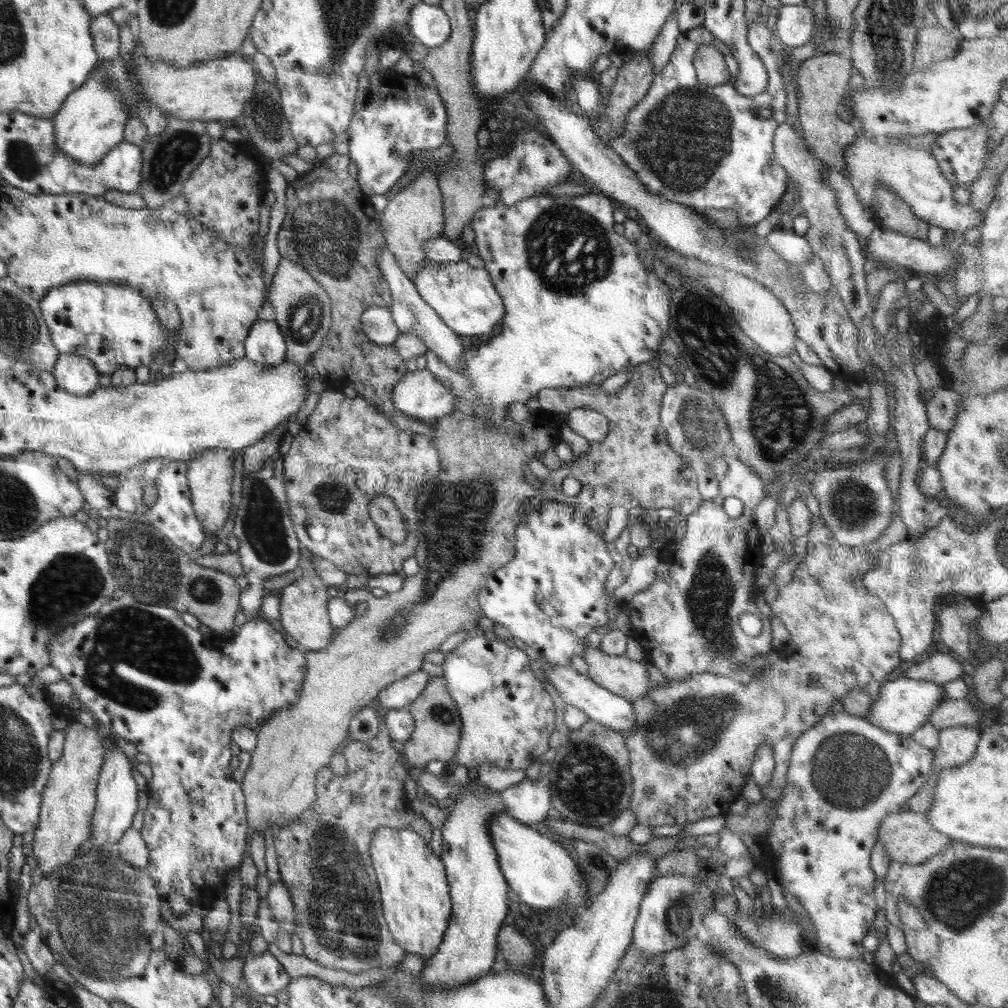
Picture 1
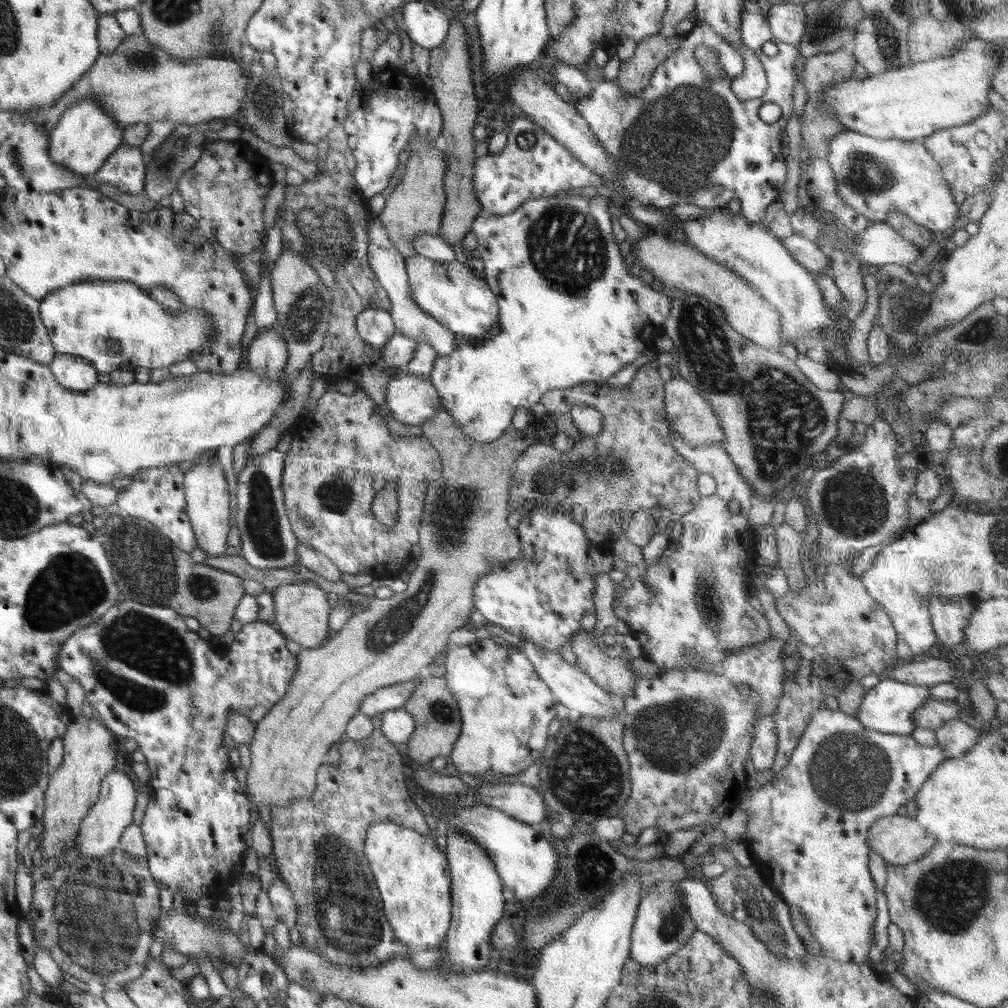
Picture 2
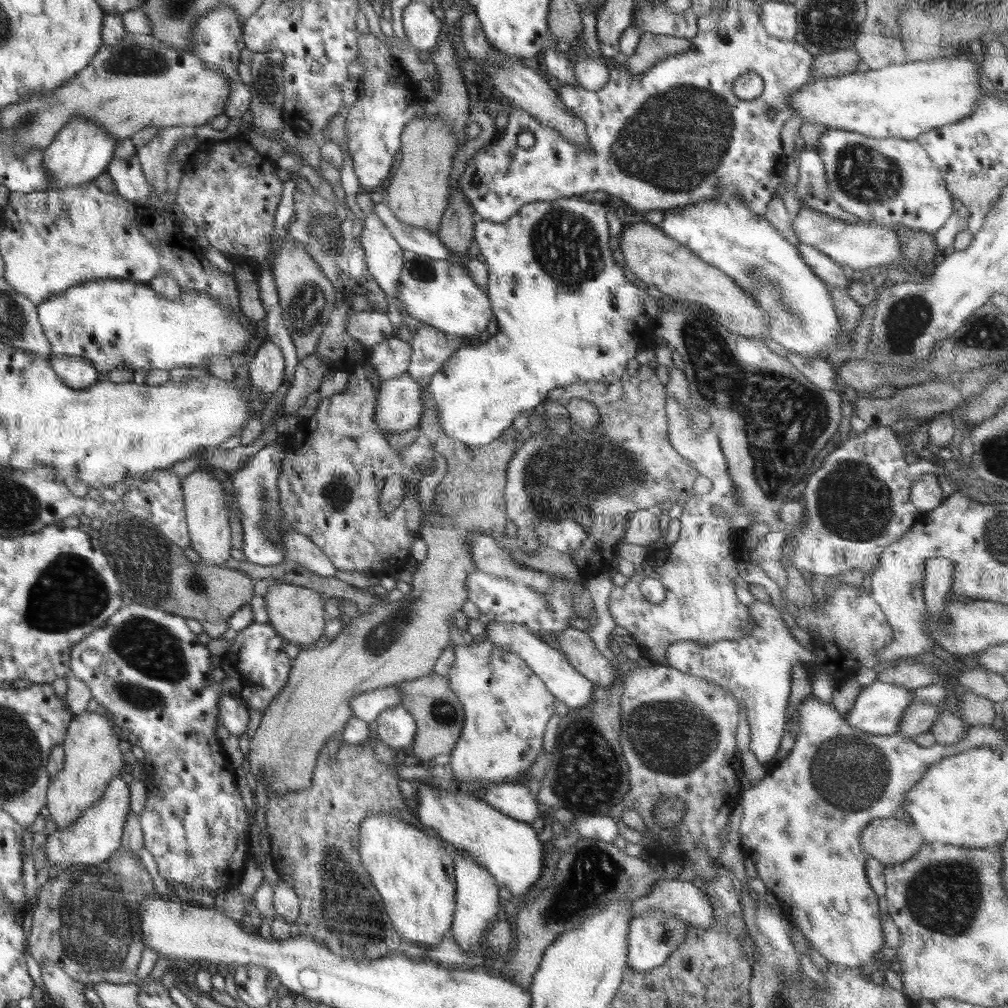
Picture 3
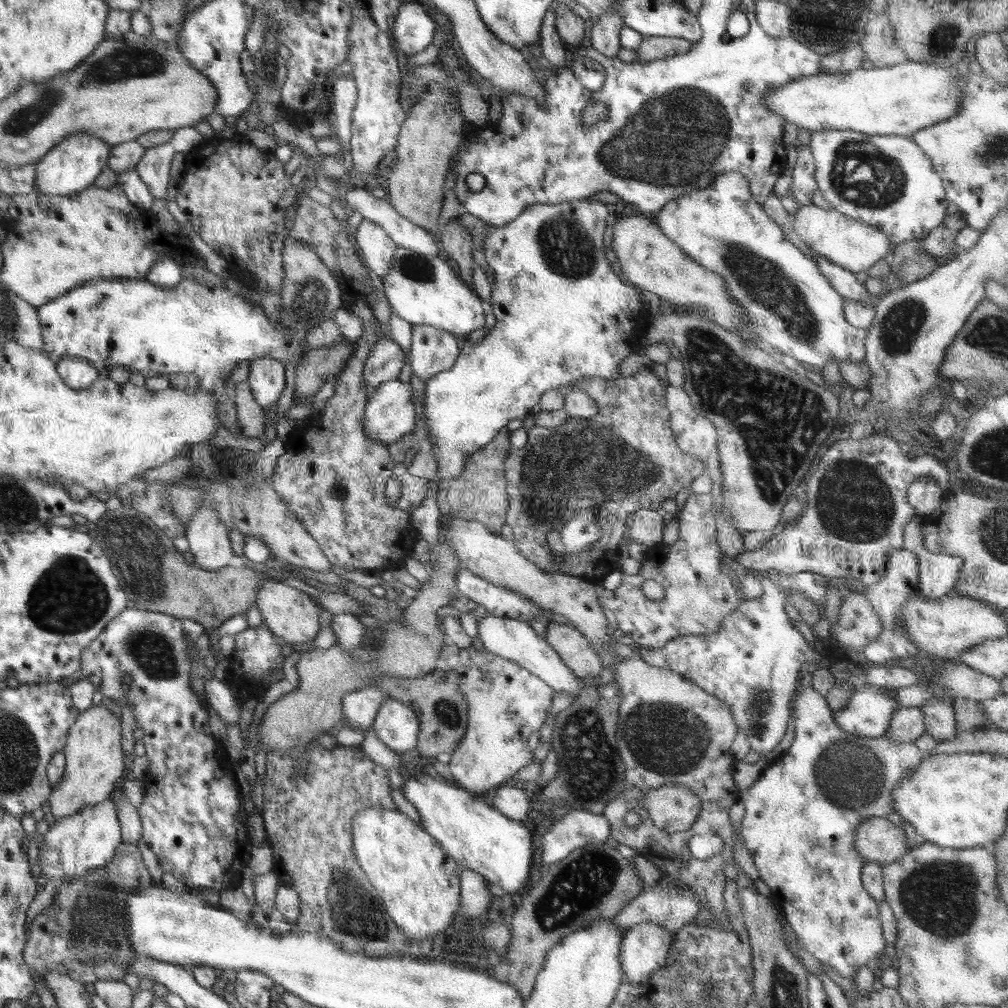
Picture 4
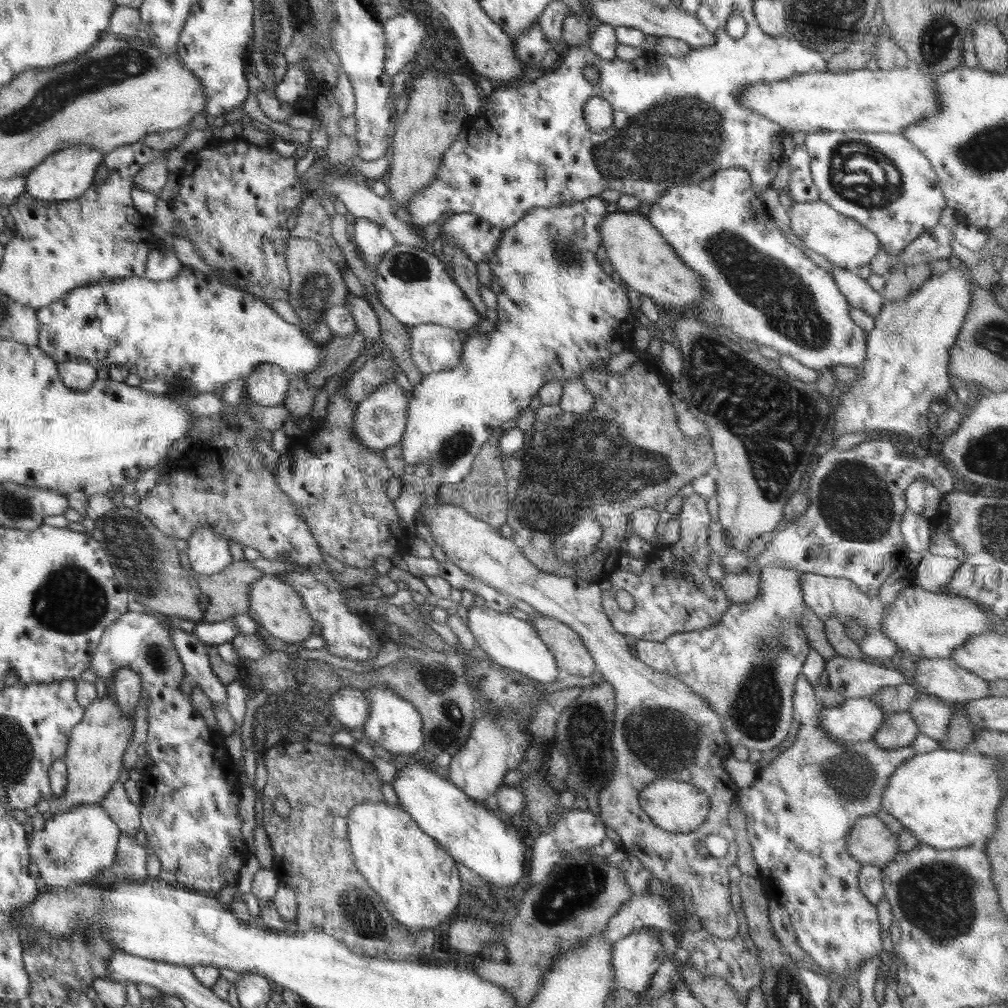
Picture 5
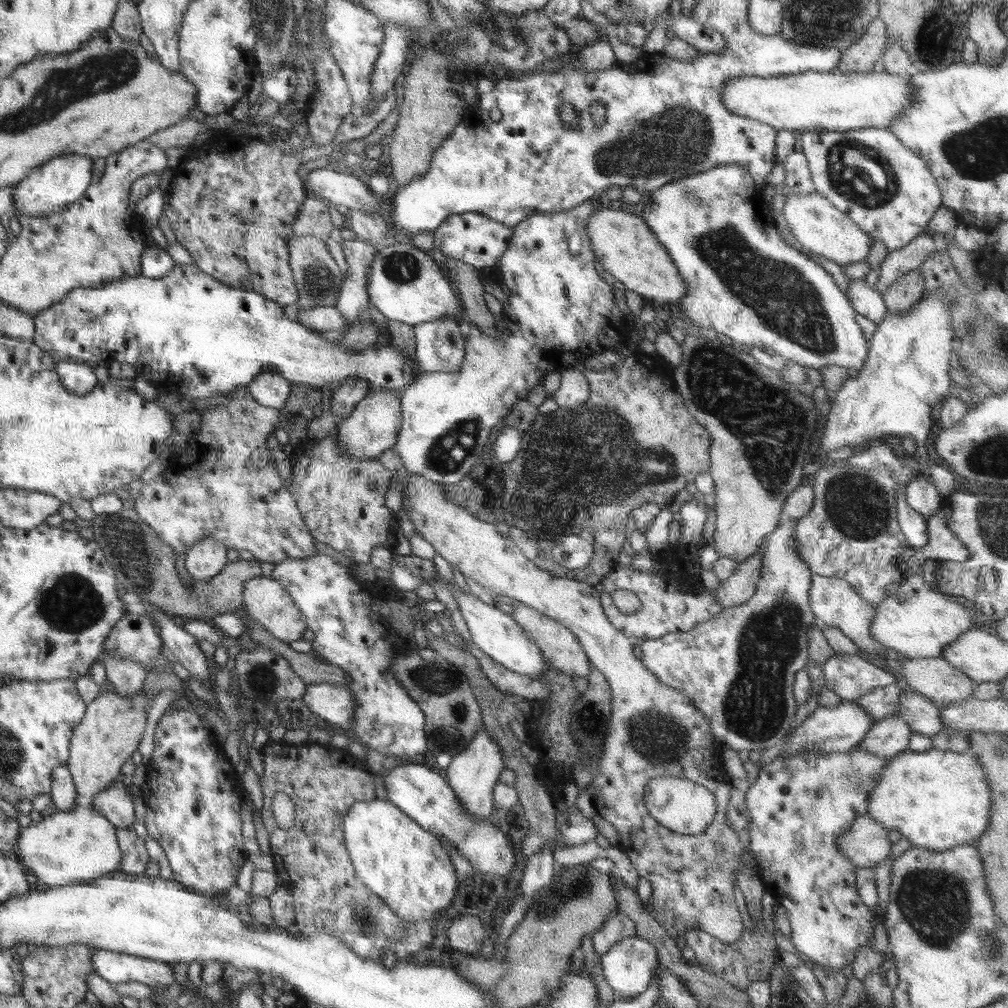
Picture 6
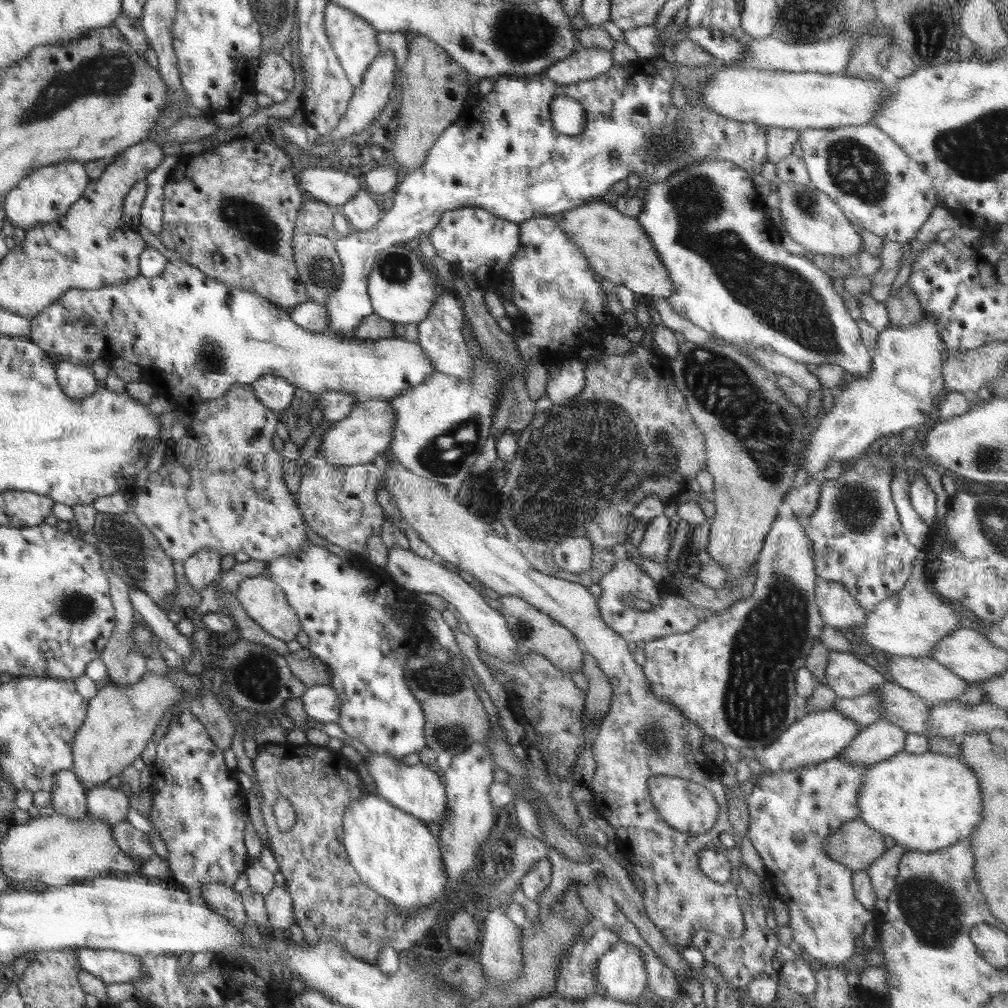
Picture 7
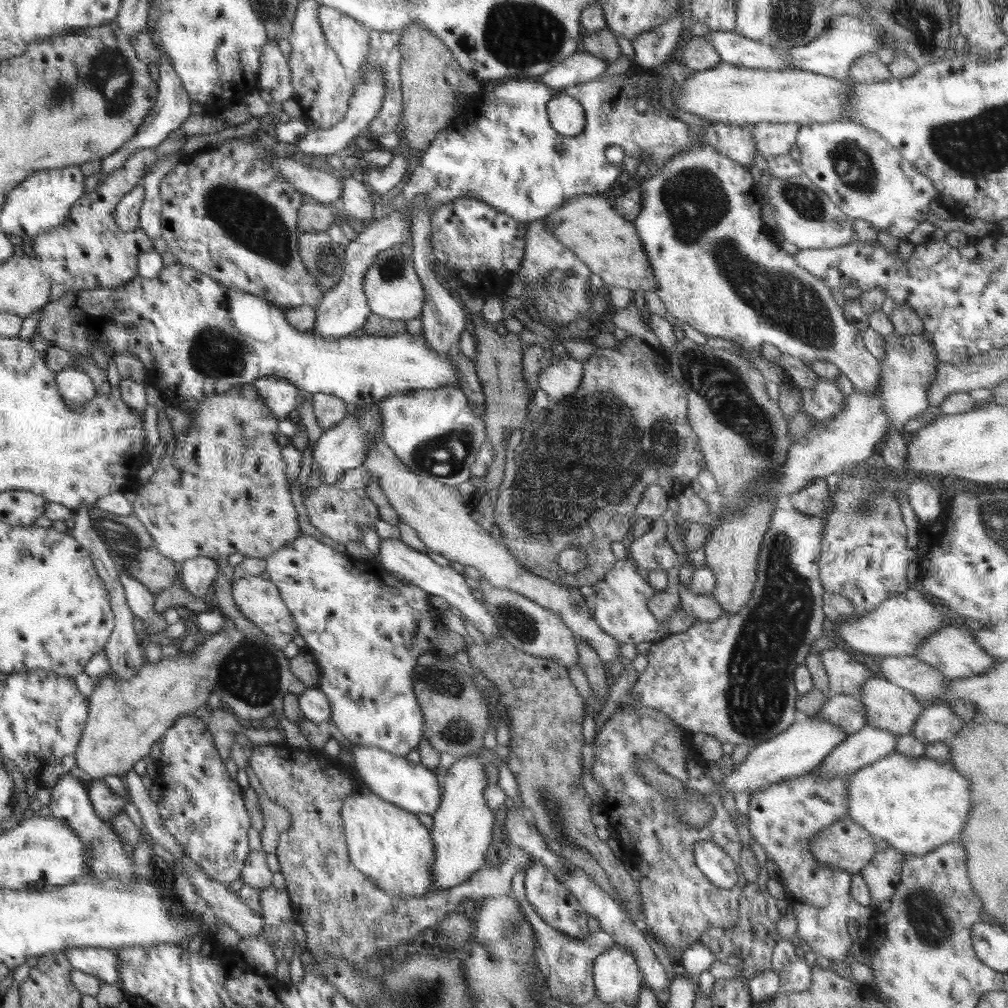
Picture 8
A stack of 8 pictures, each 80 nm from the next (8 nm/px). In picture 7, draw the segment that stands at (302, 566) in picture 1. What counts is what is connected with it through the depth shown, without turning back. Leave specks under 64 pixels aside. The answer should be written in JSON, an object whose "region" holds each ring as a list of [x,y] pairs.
{"region":[[[268,576],[243,580],[235,595],[246,614],[268,634],[287,643],[300,632],[296,611],[288,604],[284,591]]]}

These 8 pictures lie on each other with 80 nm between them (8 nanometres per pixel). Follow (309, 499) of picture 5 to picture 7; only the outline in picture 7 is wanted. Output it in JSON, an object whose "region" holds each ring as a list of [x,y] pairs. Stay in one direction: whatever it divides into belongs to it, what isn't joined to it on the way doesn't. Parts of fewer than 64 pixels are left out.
{"region":[[[318,449],[314,456],[307,459],[307,463],[301,469],[300,478],[300,490],[296,494],[296,504],[306,524],[316,534],[346,549],[352,556],[367,556],[366,540],[373,534],[380,536],[381,525],[386,521],[384,511],[376,500],[376,490],[386,486],[386,473],[381,465],[371,461],[356,466],[332,466],[327,463],[324,455]]]}

